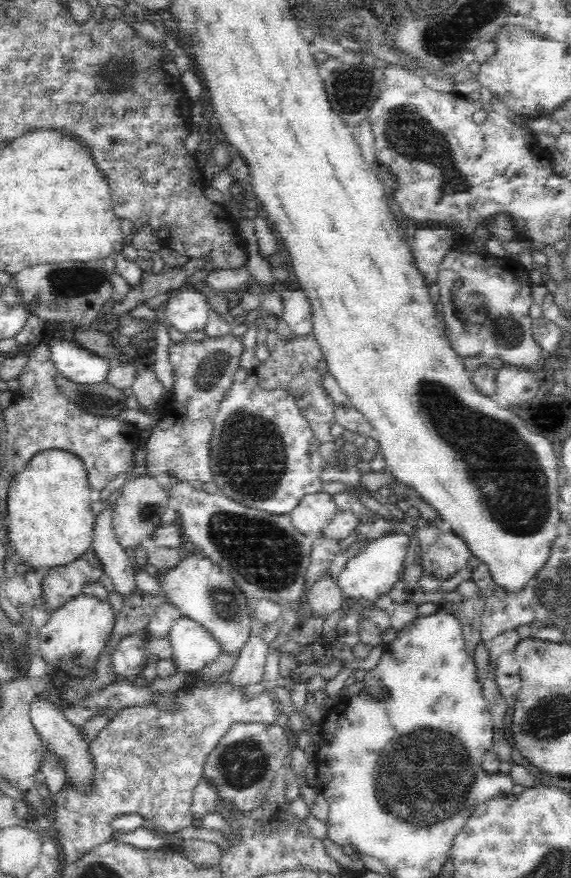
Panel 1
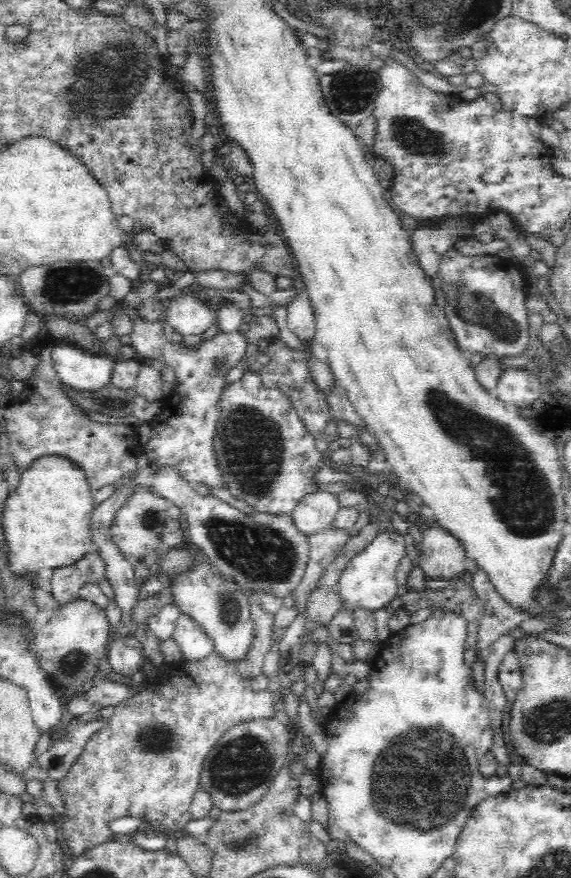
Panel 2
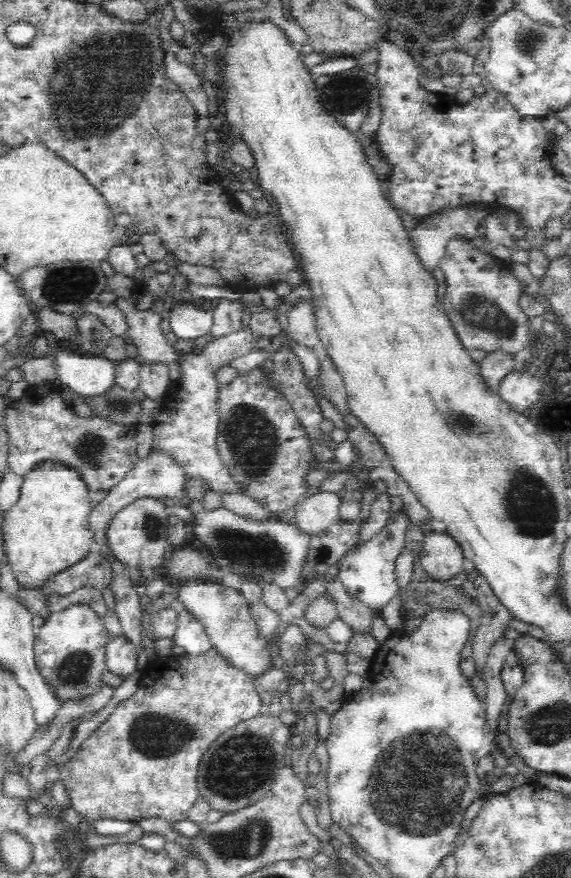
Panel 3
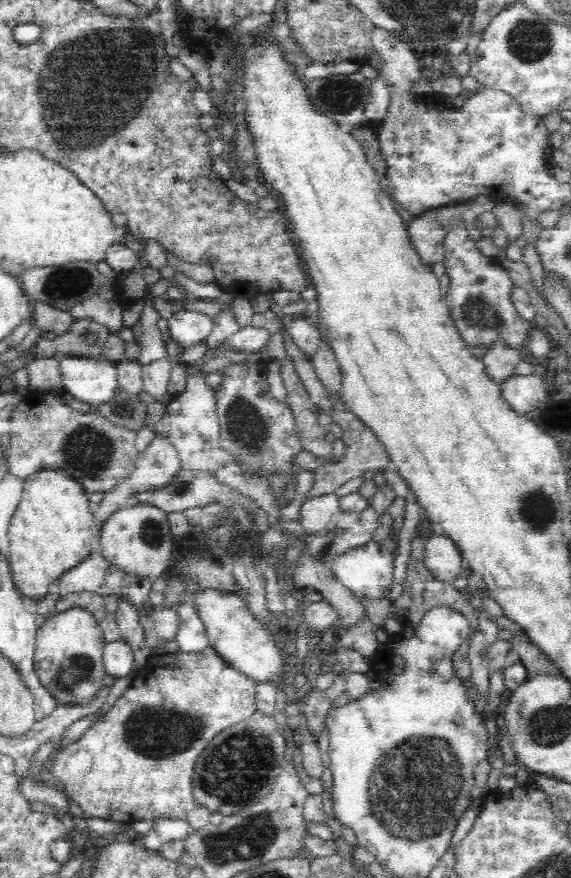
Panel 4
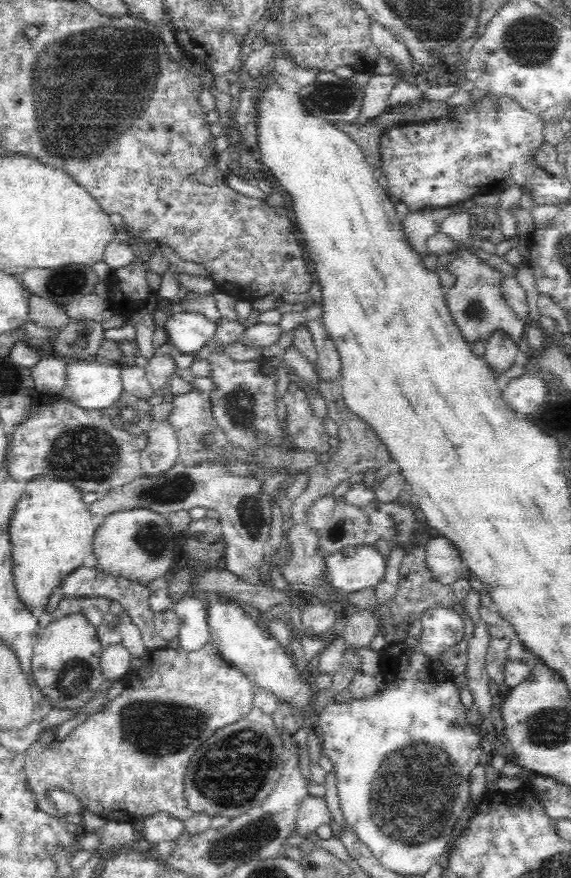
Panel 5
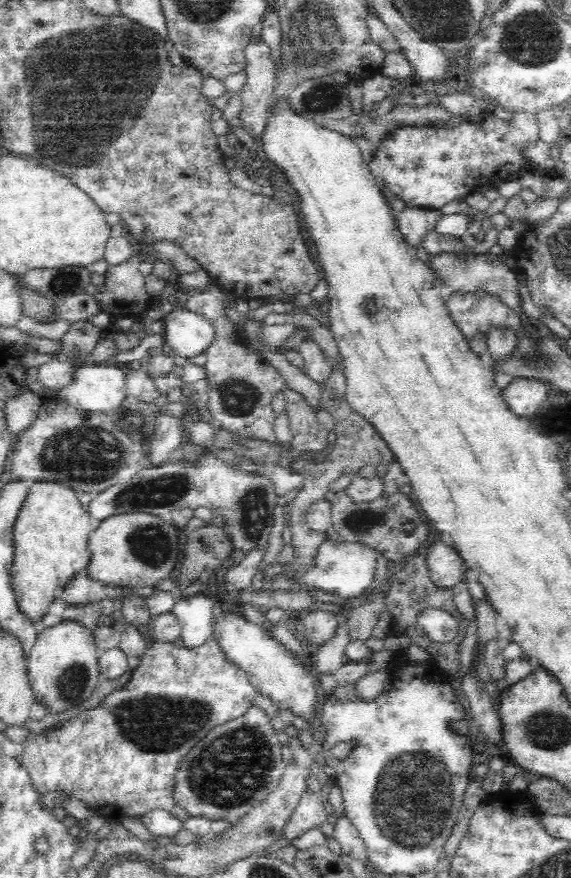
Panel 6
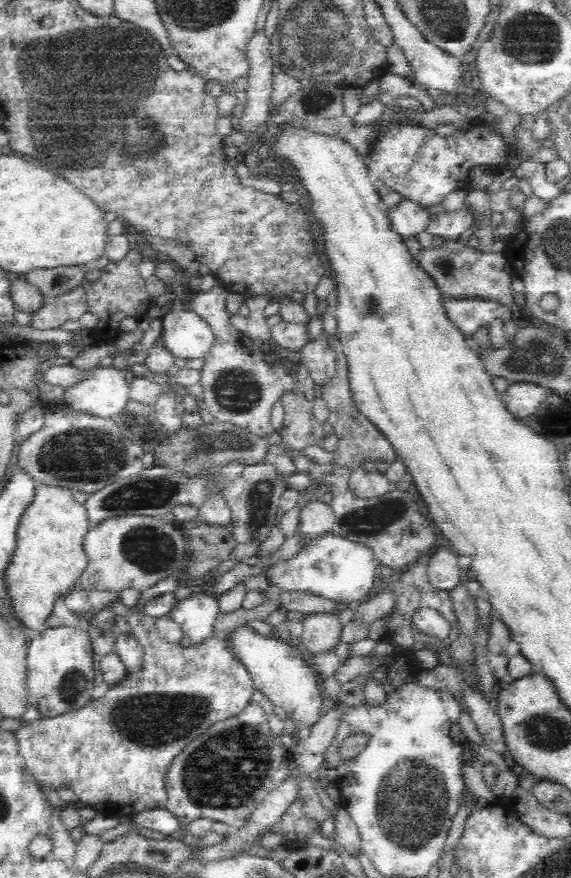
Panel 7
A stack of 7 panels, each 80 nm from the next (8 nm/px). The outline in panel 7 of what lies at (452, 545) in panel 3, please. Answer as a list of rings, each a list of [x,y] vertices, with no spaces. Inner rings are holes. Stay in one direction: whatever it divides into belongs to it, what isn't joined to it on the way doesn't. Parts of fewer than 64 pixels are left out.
[[[448,545],[438,547],[427,566],[427,578],[431,588],[450,592],[459,586],[465,578],[465,573],[458,563],[459,556],[454,554]]]

